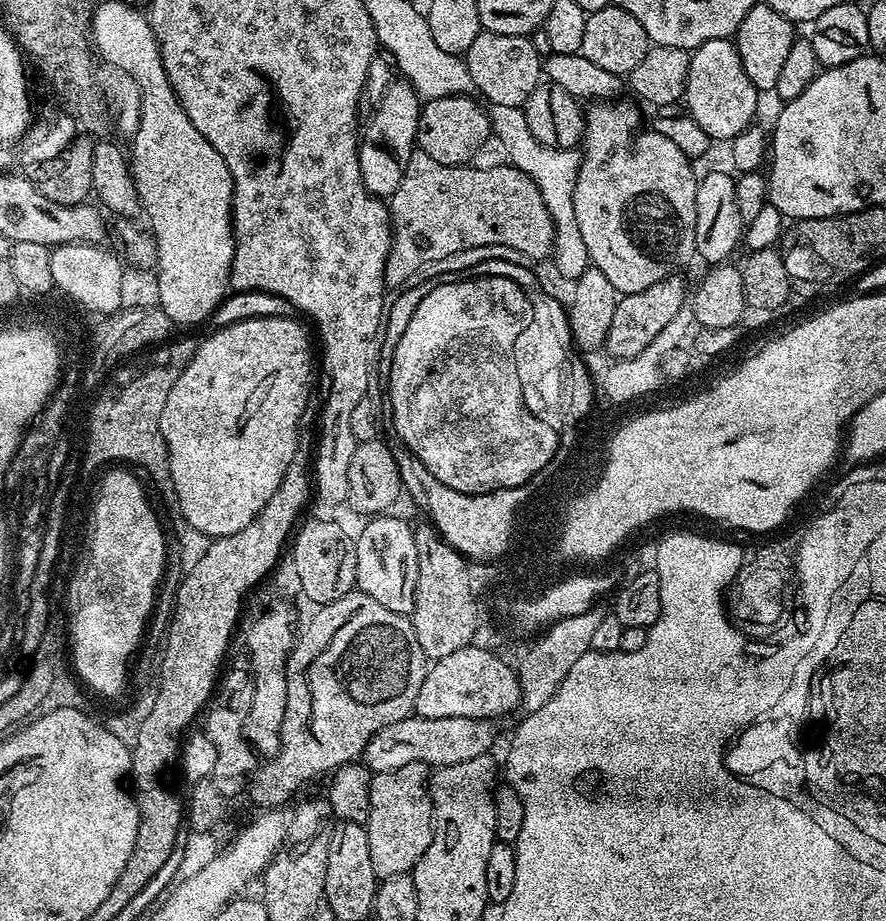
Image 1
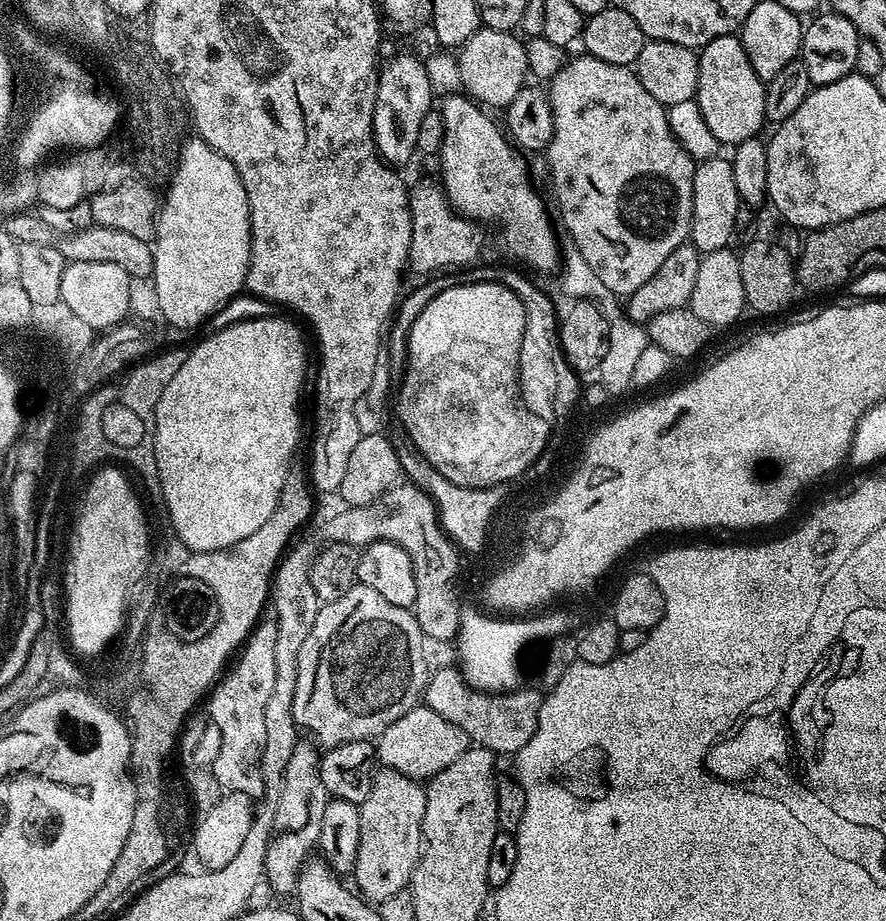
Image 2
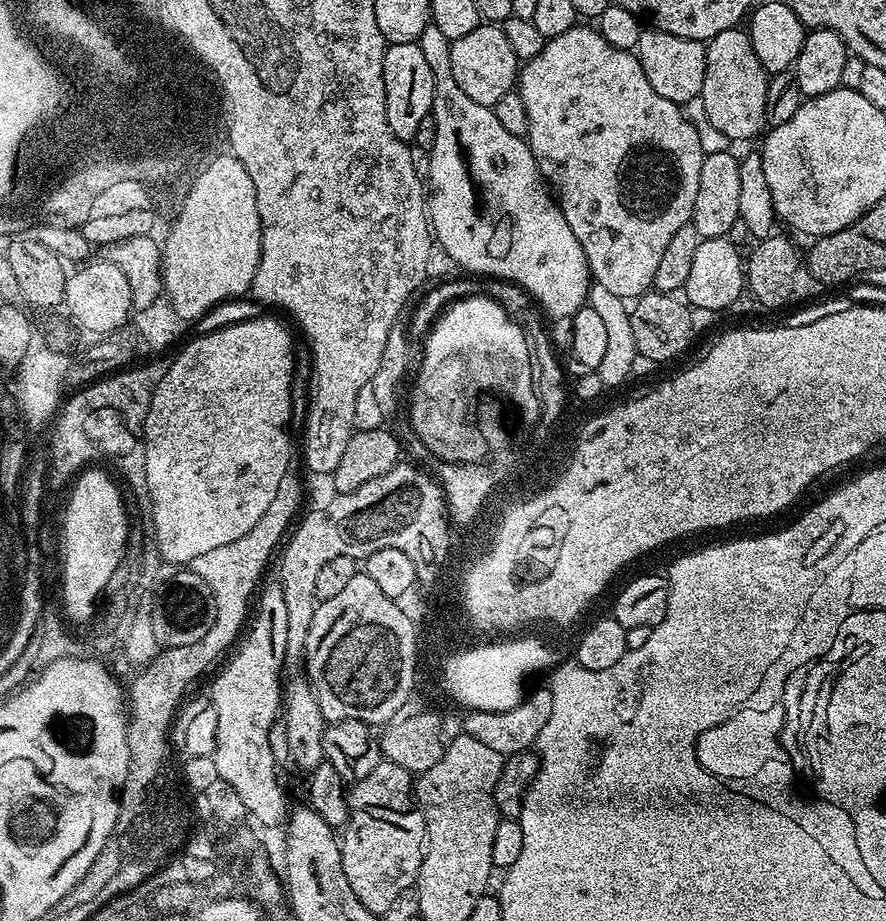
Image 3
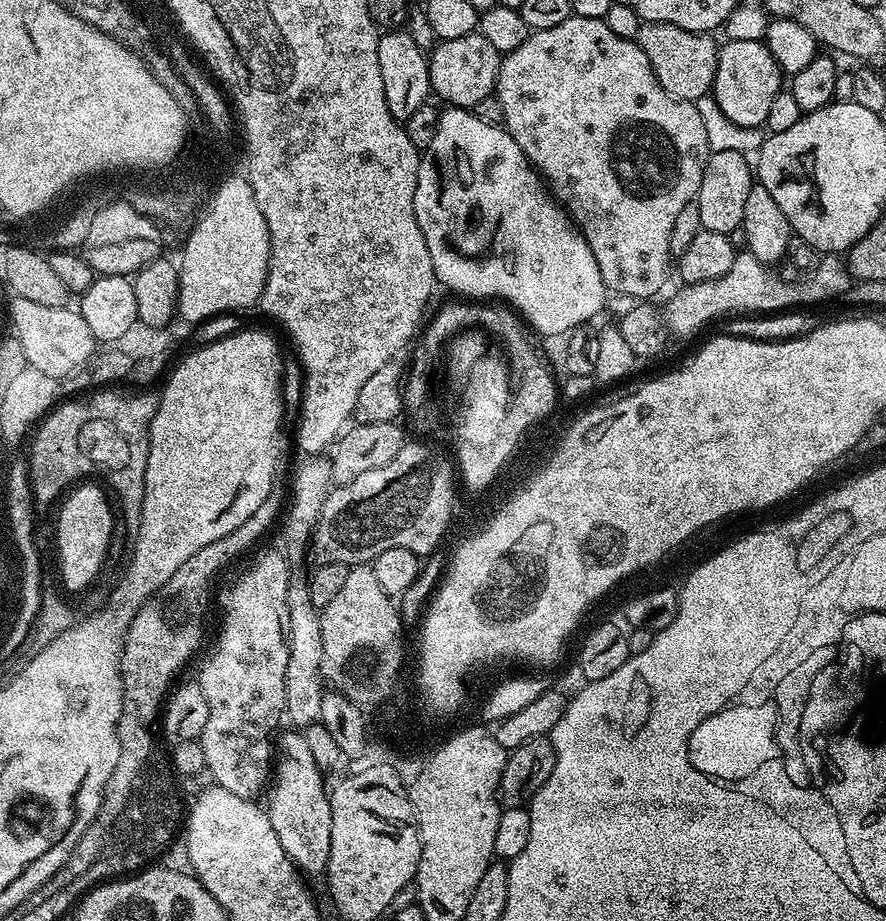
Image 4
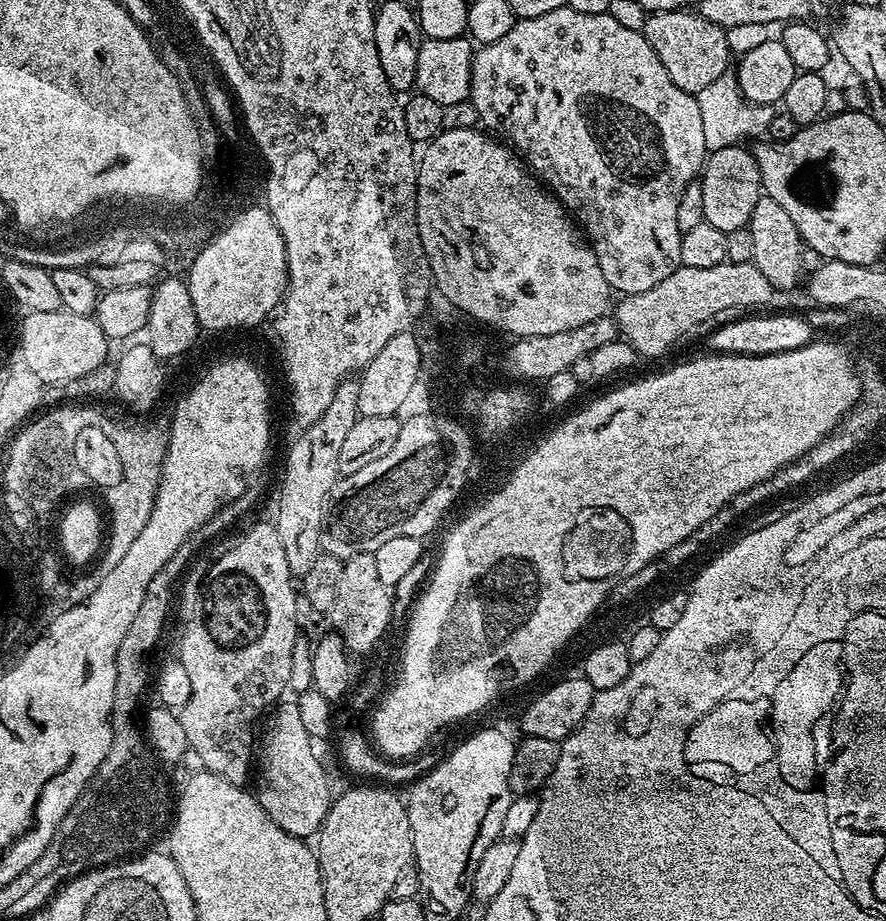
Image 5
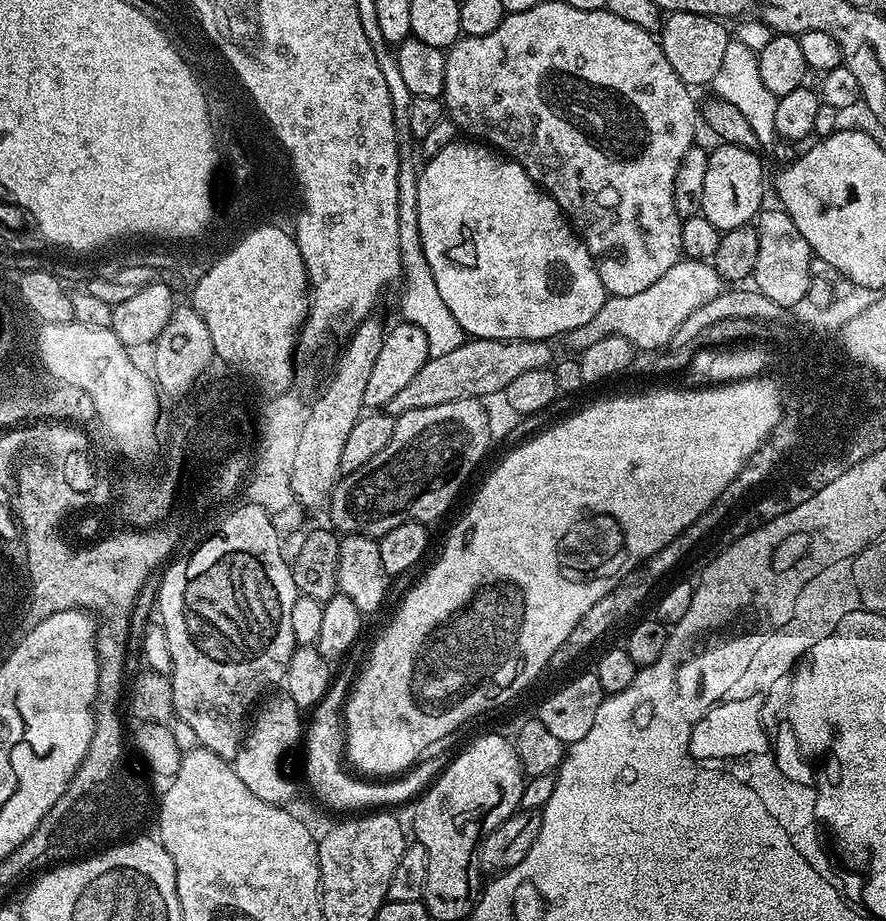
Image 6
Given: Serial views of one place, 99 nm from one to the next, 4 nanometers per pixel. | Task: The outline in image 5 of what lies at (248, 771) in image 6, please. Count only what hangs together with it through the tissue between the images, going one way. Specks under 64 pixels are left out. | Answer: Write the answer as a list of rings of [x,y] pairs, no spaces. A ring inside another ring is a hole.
[[[288,699],[277,703],[271,709],[270,715],[272,717],[269,718],[268,725],[264,728],[264,737],[261,740],[259,737],[258,776],[260,772],[260,789],[255,789],[254,795],[262,806],[262,810],[266,810],[266,814],[270,814],[270,818],[275,824],[282,826],[282,830],[286,830],[292,836],[312,838],[320,831],[320,824],[326,818],[328,807],[333,802],[334,791],[332,792],[331,786],[328,785],[327,771],[329,769],[322,762],[318,762],[314,758],[313,751],[310,750],[310,737],[301,721],[301,715],[298,714],[296,700]]]

